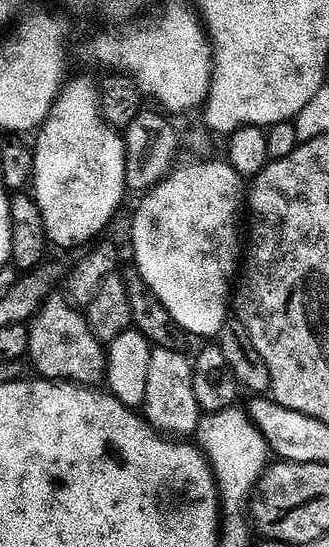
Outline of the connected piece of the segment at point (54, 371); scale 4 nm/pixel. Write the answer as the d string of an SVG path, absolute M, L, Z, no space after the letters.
M50 301L42 307L29 327L29 353L37 366L40 378L63 383L75 383L83 387L93 387L106 378L107 351L91 333L88 318L78 308L68 302Z

